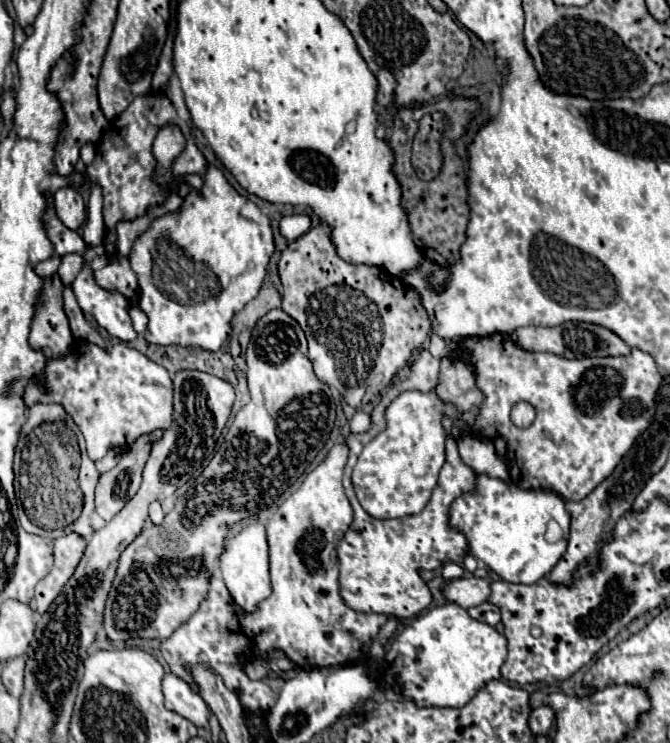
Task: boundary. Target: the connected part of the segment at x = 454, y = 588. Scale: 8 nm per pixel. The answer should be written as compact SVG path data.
M473 575L453 579L443 589L443 597L449 603L457 603L463 609L469 609L469 607L485 603L489 599L489 595L491 595L489 581L487 579L477 579Z

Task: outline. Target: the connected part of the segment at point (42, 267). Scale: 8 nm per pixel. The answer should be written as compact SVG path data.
M53 257L46 261L40 262L35 266L35 272L41 277L47 277L57 272L61 263L60 257Z

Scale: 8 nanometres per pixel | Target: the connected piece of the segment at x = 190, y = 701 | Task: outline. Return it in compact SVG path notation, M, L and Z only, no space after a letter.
M167 673L163 677L163 697L165 697L165 707L175 711L177 715L189 719L197 727L205 727L209 719L209 711L205 701L189 689L185 681L181 681L177 675Z

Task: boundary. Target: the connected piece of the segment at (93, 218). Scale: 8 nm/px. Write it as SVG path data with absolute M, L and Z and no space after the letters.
M93 187L89 197L89 209L87 209L87 221L83 225L83 239L87 247L97 247L103 243L105 225L103 225L103 195L99 187Z

